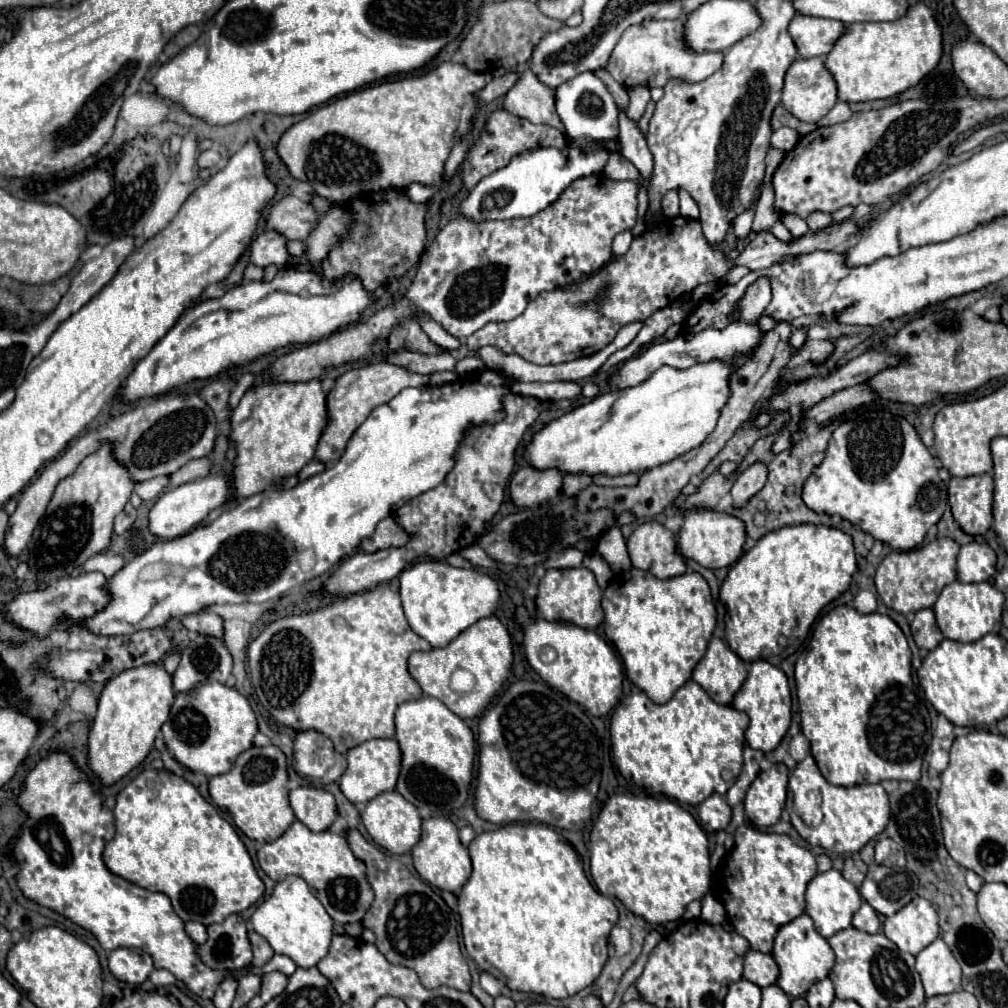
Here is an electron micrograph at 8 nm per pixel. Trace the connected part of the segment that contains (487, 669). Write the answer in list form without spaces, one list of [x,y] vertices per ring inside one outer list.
[[[491,615],[459,633],[447,647],[413,653],[409,657],[409,673],[421,685],[425,695],[443,701],[461,719],[473,719],[493,701],[495,693],[511,673],[511,663],[511,637],[499,619]]]

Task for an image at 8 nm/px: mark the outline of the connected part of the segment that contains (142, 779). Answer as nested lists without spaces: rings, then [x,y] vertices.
[[[145,769],[119,791],[113,815],[117,833],[103,849],[107,869],[147,891],[165,893],[183,921],[199,921],[203,925],[223,923],[227,915],[241,913],[263,897],[265,885],[259,879],[243,841],[217,809],[183,777],[177,777],[167,769]]]

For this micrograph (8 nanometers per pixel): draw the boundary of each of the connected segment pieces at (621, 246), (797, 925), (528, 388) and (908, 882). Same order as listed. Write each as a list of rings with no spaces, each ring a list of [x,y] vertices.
[[[621,231],[621,233],[615,237],[615,241],[613,241],[613,255],[623,255],[623,253],[629,249],[631,241],[633,241],[631,231]]]
[[[803,913],[777,929],[775,943],[773,943],[773,959],[779,967],[777,985],[791,997],[803,997],[815,981],[825,979],[829,975],[835,963],[835,953],[829,947],[827,939],[815,931],[811,917]]]
[[[517,381],[511,387],[517,395],[535,397],[539,401],[559,401],[559,399],[573,399],[581,395],[581,385],[573,381],[555,381],[555,383],[521,383]]]
[[[869,865],[859,893],[877,913],[889,917],[905,907],[917,895],[917,889],[919,879],[911,869]]]

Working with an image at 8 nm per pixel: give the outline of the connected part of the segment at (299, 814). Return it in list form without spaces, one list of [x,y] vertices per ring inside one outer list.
[[[297,787],[289,793],[295,817],[311,831],[325,831],[333,823],[337,809],[333,795],[323,787]]]

